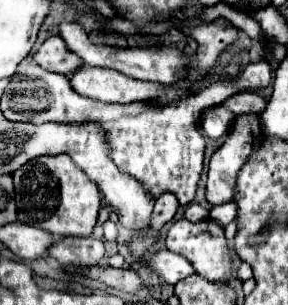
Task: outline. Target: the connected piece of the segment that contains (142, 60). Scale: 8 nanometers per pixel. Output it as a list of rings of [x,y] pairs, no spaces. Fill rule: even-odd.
[[[61,21],[59,23],[59,35],[61,39],[67,43],[67,47],[77,53],[87,65],[93,67],[111,67],[117,69],[121,73],[125,73],[127,77],[133,79],[141,79],[141,81],[153,81],[153,83],[175,83],[177,81],[177,71],[183,67],[189,67],[189,61],[183,57],[181,51],[177,49],[169,49],[169,47],[149,47],[149,49],[121,49],[121,47],[109,47],[109,45],[93,45],[89,41],[87,31],[75,23],[75,21]]]

